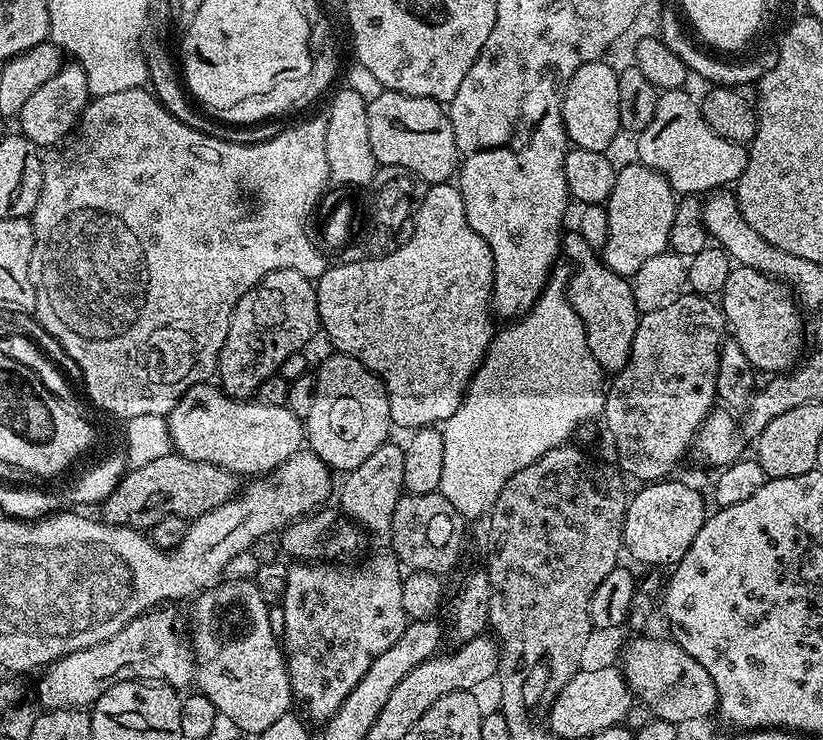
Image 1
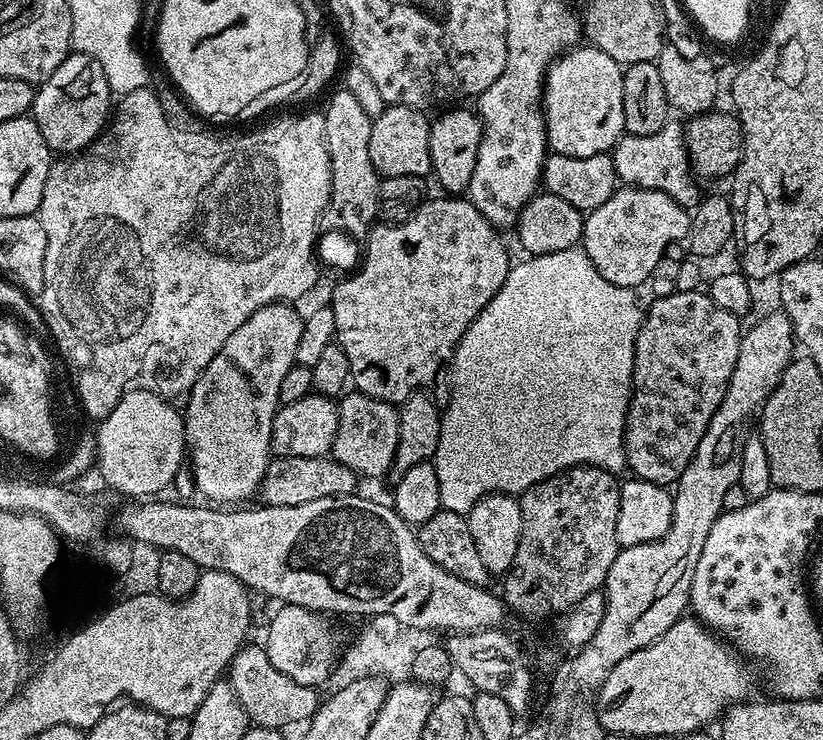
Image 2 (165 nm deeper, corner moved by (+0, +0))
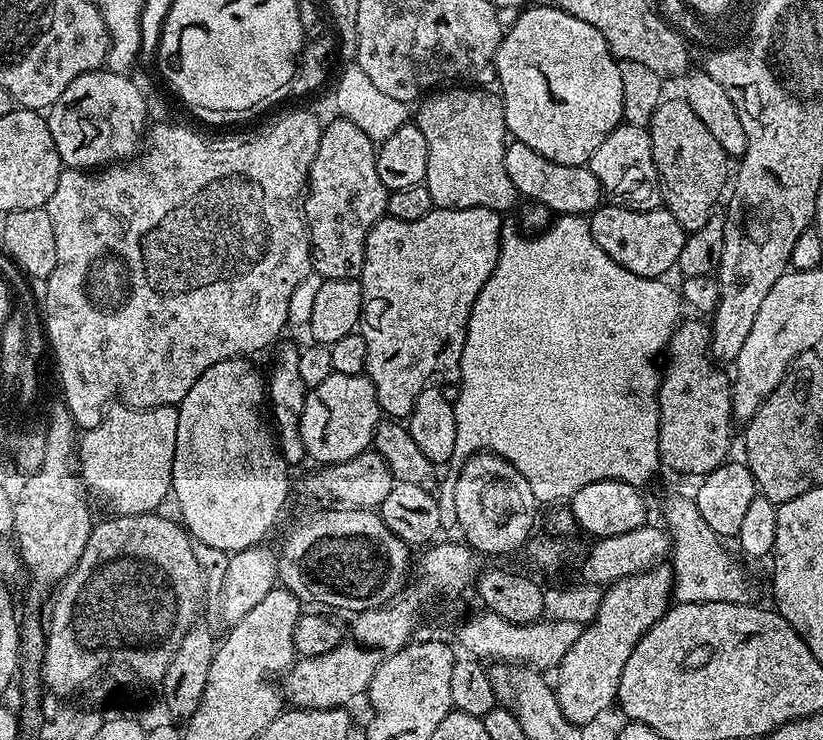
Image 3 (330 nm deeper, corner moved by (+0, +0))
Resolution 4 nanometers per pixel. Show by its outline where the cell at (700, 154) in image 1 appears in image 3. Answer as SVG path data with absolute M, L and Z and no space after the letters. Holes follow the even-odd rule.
M620 123L603 140L602 146L598 146L598 150L594 150L590 167L594 178L598 178L600 189L615 207L629 208L639 212L661 207L660 175L654 166L654 154L650 146L647 128Z

